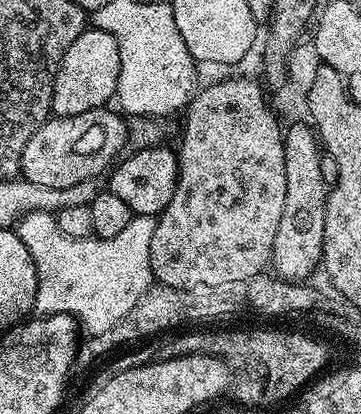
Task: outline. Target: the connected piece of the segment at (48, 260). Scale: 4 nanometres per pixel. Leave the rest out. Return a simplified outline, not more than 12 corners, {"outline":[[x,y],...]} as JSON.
{"outline":[[32,211],[16,233],[35,311],[104,333],[155,276],[151,216],[114,238],[70,238]]}

